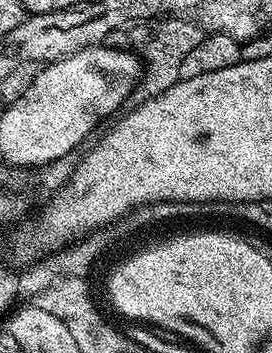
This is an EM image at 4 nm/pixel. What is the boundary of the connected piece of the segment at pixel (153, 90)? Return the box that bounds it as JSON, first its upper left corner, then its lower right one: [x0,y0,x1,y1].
[108,19,204,97]

